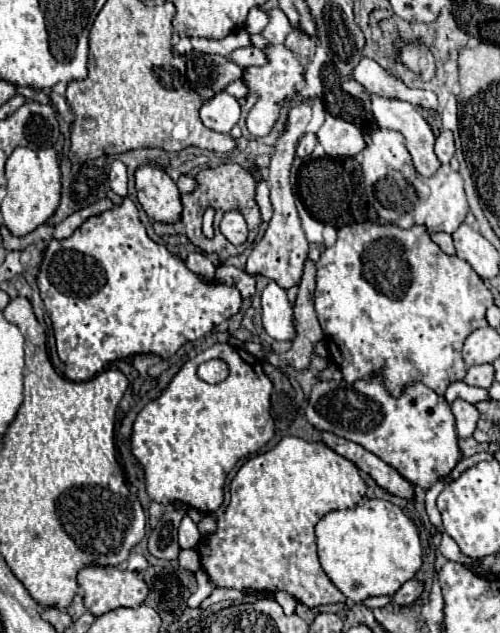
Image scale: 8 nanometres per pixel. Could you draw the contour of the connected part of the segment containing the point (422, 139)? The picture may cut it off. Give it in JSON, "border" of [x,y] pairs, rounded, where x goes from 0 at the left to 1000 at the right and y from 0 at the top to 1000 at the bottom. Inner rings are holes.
{"border":[[[742,150],[742,175],[758,201],[798,207],[810,216],[810,229],[826,248],[830,267],[846,280],[870,276],[870,270],[882,264],[866,239],[870,213],[854,197],[854,191],[838,182],[838,175],[822,163],[770,160],[770,153],[746,153],[746,150]]]}

